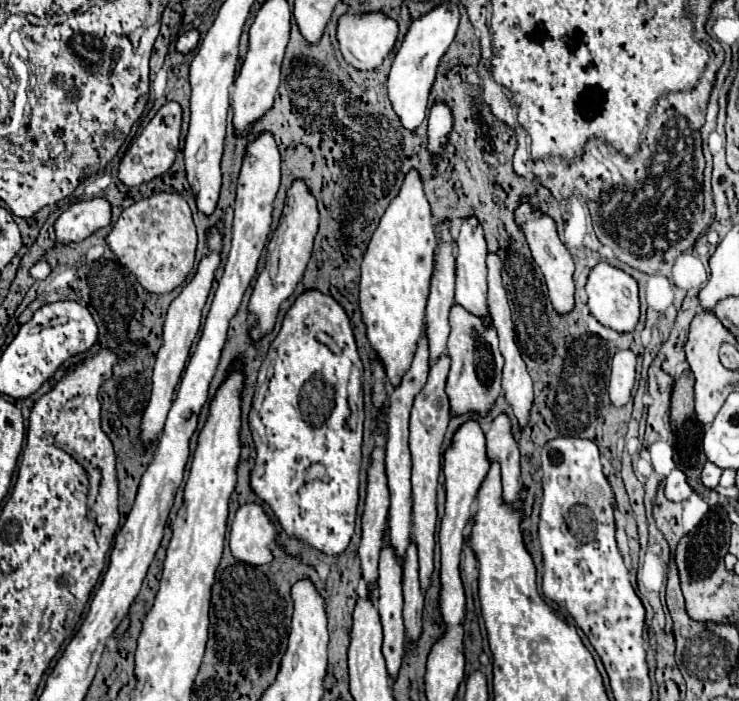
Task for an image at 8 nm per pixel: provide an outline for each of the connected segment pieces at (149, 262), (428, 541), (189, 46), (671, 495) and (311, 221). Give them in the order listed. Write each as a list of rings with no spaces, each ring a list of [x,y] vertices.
[[[156,193],[122,211],[114,223],[108,243],[118,261],[136,275],[138,283],[150,293],[170,293],[182,285],[196,253],[196,227],[188,203],[178,193]]]
[[[444,353],[430,365],[428,381],[416,395],[410,415],[410,453],[412,453],[412,535],[418,545],[420,585],[428,589],[430,573],[434,569],[434,533],[436,533],[436,487],[440,475],[440,449],[450,421],[450,399],[444,391],[450,369],[450,357]]]
[[[188,31],[188,33],[184,33],[184,35],[178,39],[178,43],[176,43],[178,51],[182,51],[182,53],[190,53],[196,45],[198,45],[198,31]]]
[[[674,469],[668,477],[666,477],[666,487],[664,487],[664,495],[670,501],[684,501],[692,495],[692,487],[686,483],[686,475],[680,469]]]
[[[296,179],[292,183],[292,187],[288,189],[288,197],[286,197],[286,205],[284,205],[280,223],[268,243],[266,267],[258,275],[256,287],[250,297],[248,309],[258,317],[258,325],[252,329],[254,339],[260,339],[268,331],[272,331],[280,305],[294,293],[294,289],[310,261],[312,243],[314,243],[314,237],[318,231],[318,221],[320,221],[320,213],[318,213],[318,201],[316,201],[314,193],[310,191],[310,187],[306,185],[304,179]]]

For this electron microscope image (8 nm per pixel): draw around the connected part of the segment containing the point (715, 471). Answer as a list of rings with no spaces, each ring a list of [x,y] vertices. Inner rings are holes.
[[[706,463],[704,469],[702,469],[702,483],[704,483],[704,487],[714,489],[718,485],[718,481],[720,481],[720,475],[722,475],[722,471],[714,463]]]

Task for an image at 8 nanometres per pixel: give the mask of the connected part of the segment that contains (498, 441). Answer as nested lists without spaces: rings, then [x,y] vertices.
[[[500,413],[486,433],[488,457],[502,467],[504,501],[512,503],[520,493],[520,449],[512,435],[512,421],[506,413]]]

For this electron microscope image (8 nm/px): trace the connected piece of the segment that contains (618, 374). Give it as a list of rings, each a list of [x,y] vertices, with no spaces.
[[[618,351],[612,360],[608,383],[610,401],[616,407],[628,403],[635,383],[637,357],[632,351]]]

